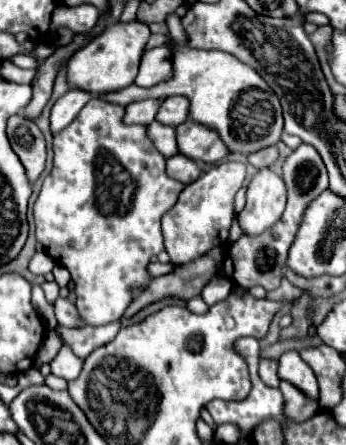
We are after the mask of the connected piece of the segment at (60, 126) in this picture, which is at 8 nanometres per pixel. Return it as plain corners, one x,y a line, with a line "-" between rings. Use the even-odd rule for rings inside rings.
65,92
51,108
51,132
59,134
61,130
65,130
77,118
79,110
89,98
91,96
85,96
85,92

